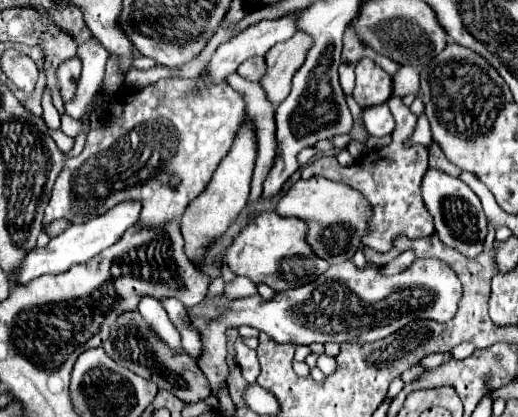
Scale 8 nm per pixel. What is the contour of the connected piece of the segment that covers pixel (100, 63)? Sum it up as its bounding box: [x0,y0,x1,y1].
[66,37,108,119]

